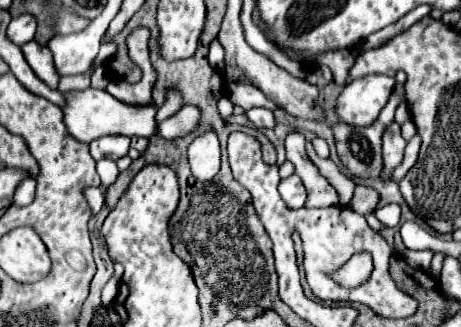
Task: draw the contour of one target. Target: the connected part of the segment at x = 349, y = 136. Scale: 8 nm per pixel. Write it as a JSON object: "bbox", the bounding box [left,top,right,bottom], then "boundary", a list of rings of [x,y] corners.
{"bbox":[333,95,399,177],"boundary":[[[393,95],[371,127],[333,125],[337,155],[355,177],[379,177],[379,167],[383,167],[381,135],[391,125],[397,105],[399,99]]]}

